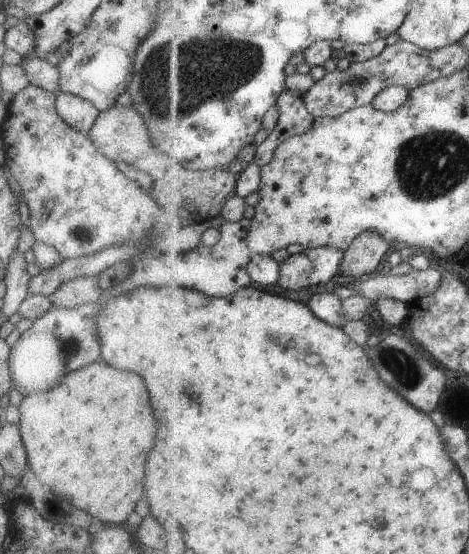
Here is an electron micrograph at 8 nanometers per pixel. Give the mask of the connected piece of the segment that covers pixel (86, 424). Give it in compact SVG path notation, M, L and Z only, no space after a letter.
M103 360L65 374L53 389L24 396L17 424L28 465L42 485L62 495L73 507L92 515L105 526L123 525L144 495L146 459L154 449L158 423L150 405L146 383L140 375L120 371Z

